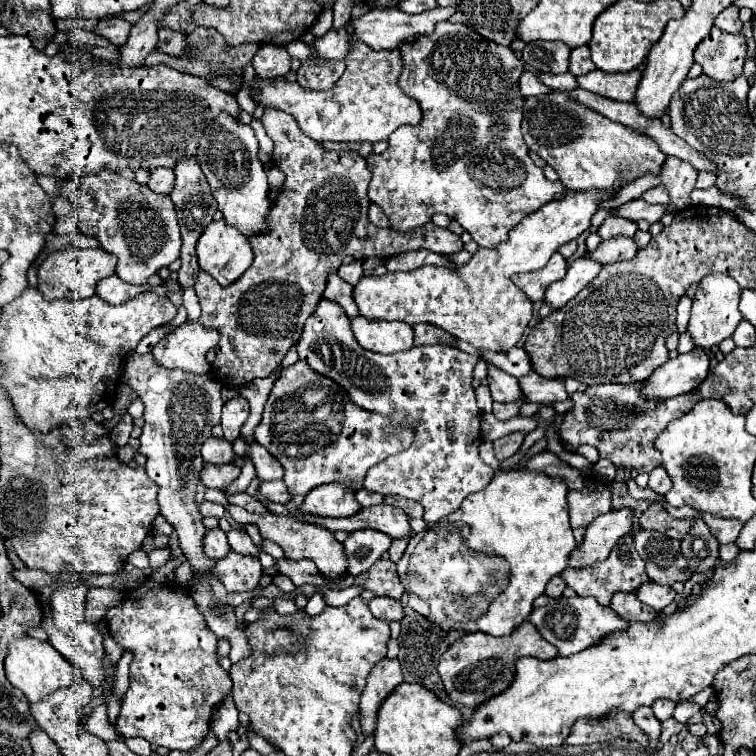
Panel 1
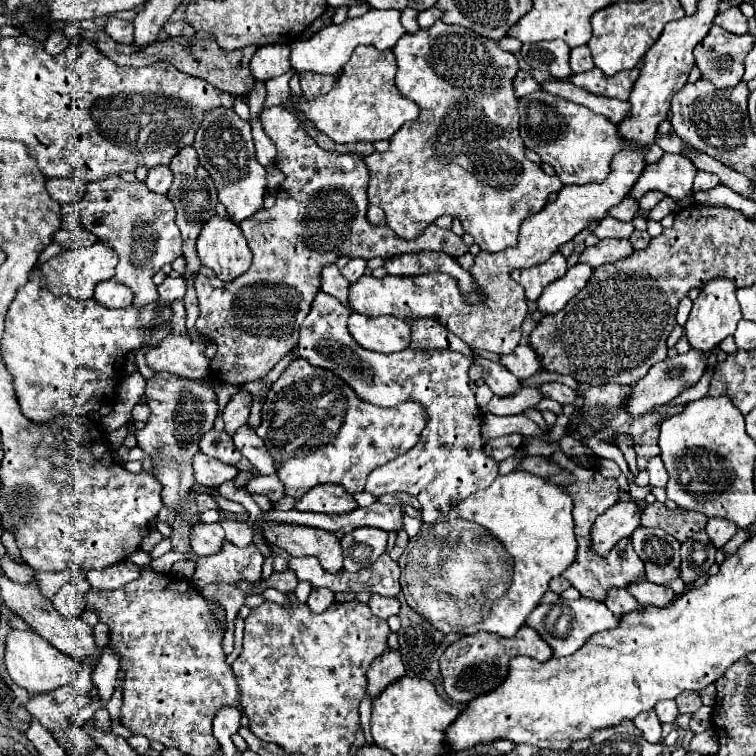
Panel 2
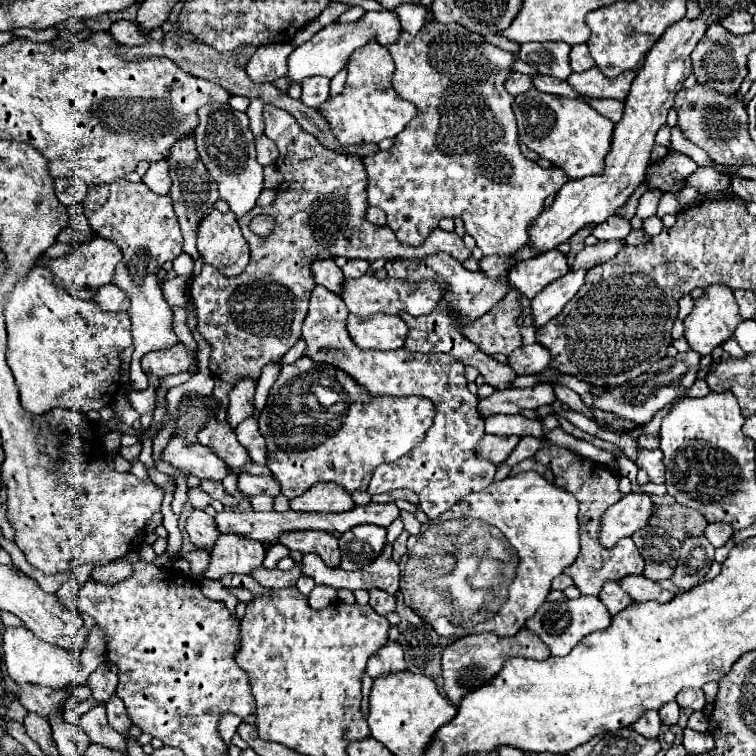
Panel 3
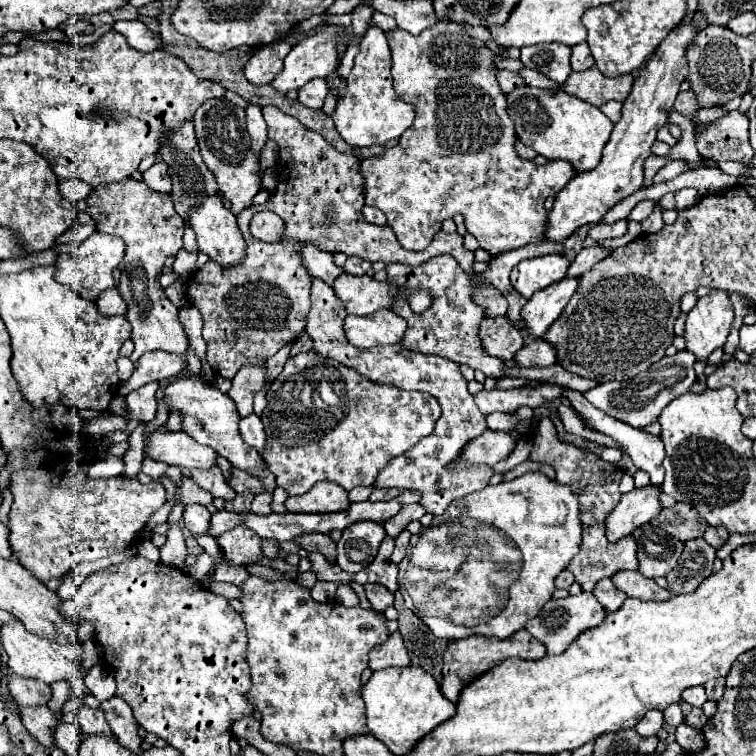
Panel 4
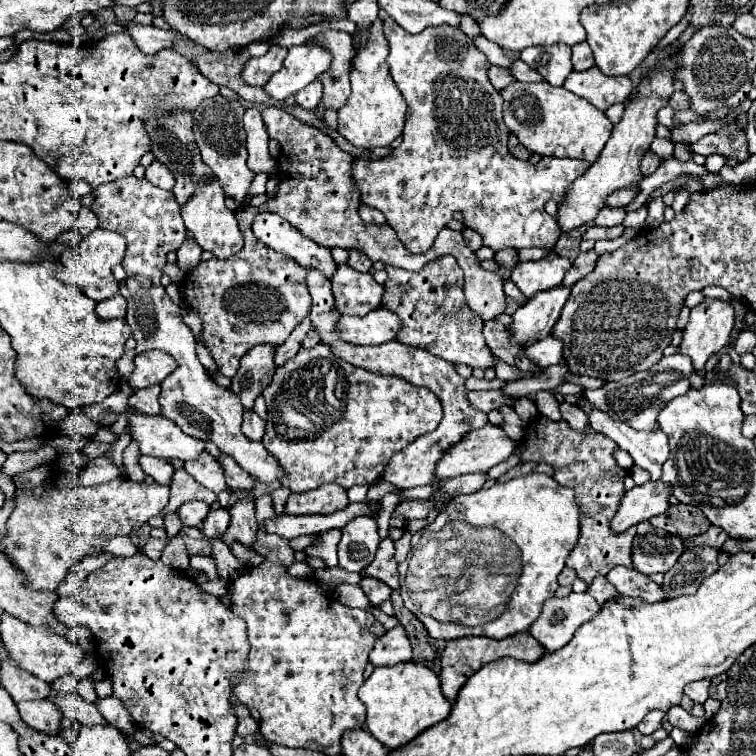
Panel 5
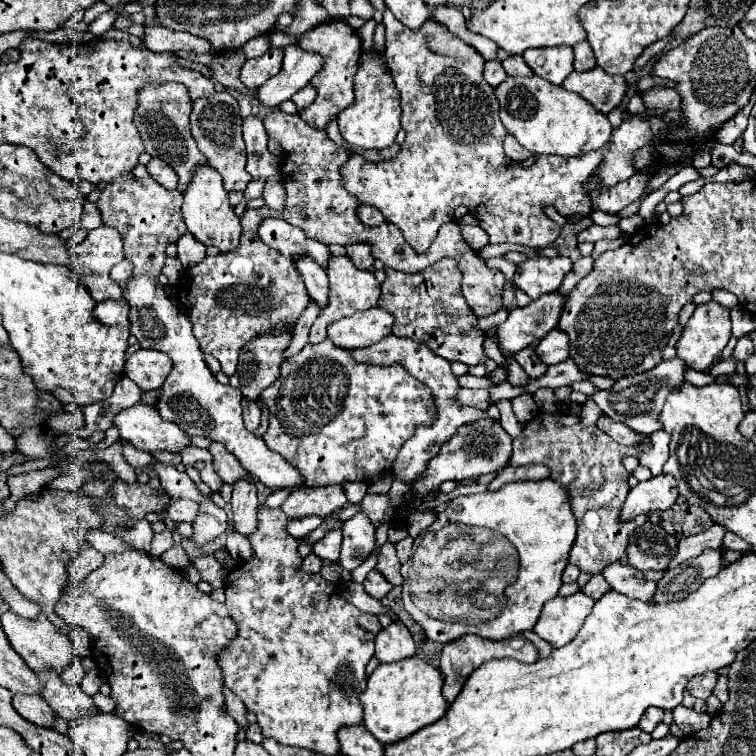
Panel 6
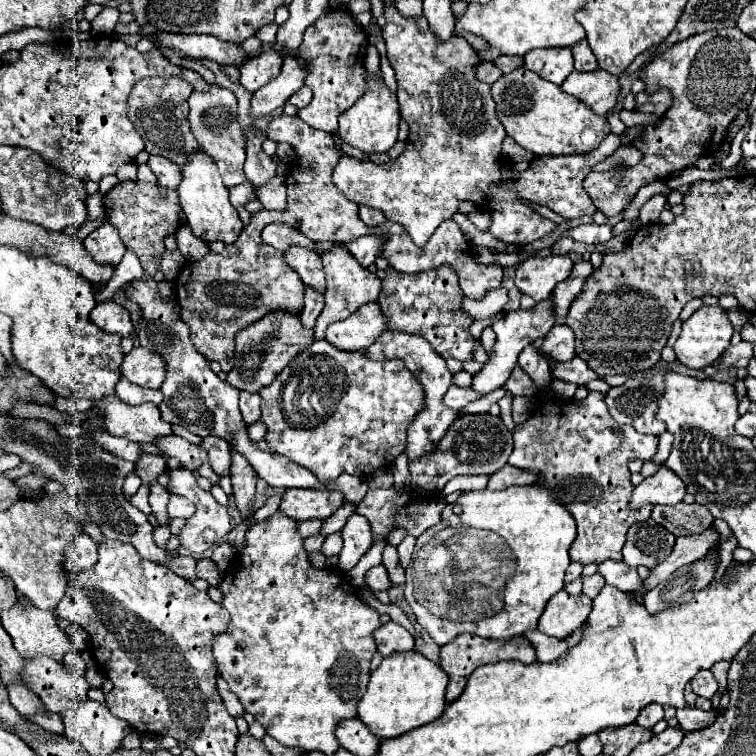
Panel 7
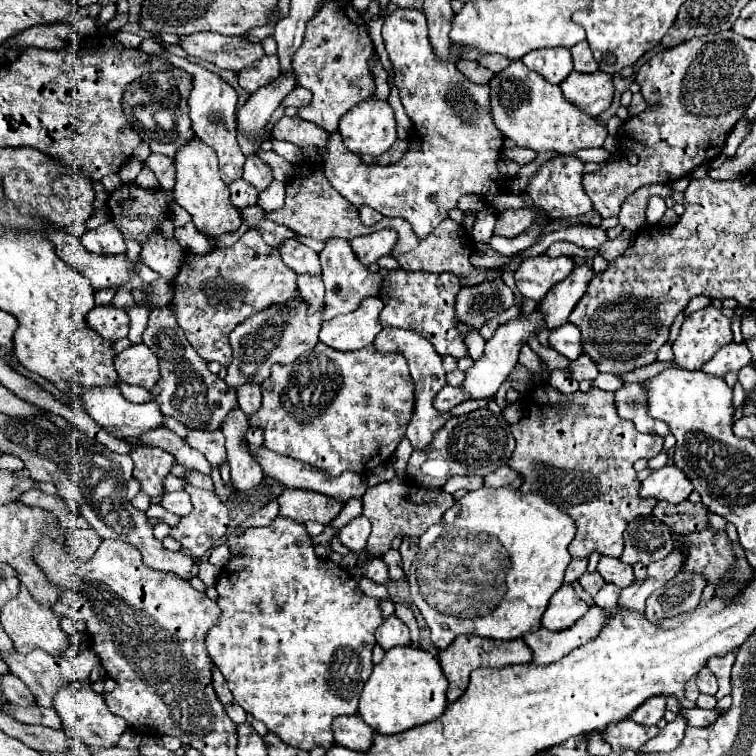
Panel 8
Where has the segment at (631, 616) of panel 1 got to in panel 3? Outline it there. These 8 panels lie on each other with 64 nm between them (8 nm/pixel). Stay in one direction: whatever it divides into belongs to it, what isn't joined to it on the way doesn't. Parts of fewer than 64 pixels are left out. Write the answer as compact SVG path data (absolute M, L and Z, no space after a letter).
M610 582L602 588L600 592L600 600L604 602L604 606L608 608L608 612L614 616L618 614L620 610L624 610L628 604L632 604L632 598L616 584L616 582Z

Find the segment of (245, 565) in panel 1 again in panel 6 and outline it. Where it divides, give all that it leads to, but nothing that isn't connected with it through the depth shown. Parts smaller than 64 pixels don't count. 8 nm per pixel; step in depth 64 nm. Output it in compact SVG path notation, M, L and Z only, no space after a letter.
M250 478L234 484L230 504L232 504L232 514L234 514L232 528L242 536L250 536L256 530L256 510L258 510L256 486Z

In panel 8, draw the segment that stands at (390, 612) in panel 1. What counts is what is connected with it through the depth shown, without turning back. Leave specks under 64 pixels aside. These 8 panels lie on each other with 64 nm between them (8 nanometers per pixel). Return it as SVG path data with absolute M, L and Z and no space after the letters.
M374 558L364 564L364 576L376 584L386 584L388 582L388 566L384 564L382 558Z

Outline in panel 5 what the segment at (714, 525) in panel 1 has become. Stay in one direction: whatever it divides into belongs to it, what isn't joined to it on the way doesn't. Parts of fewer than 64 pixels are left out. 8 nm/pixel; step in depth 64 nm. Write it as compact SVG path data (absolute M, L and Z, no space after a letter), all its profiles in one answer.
M710 526L704 534L700 534L700 536L696 536L696 538L690 538L690 540L684 540L684 544L708 544L708 546L720 550L726 540L728 540L728 534L726 534L722 528Z

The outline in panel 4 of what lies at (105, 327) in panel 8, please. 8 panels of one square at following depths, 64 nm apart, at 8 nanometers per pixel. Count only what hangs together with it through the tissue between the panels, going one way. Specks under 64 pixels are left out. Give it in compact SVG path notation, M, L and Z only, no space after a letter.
M108 288L108 292L102 292L96 298L96 306L98 306L100 314L104 314L104 316L118 316L118 314L126 312L126 304L124 304L124 298L120 296L118 288Z

